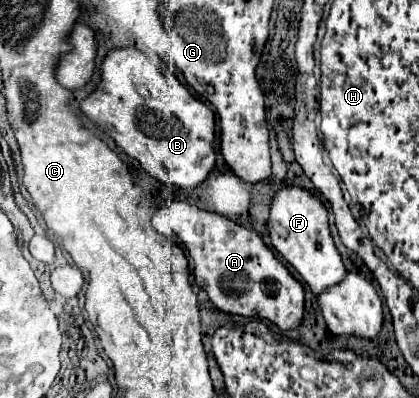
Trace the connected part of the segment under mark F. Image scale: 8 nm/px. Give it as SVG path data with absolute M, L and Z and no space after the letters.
M300 187L280 189L270 209L268 231L270 231L270 241L276 247L276 251L298 271L302 281L310 287L310 291L316 297L344 281L346 269L330 235L328 211L322 205L322 201L310 195L308 191Z

